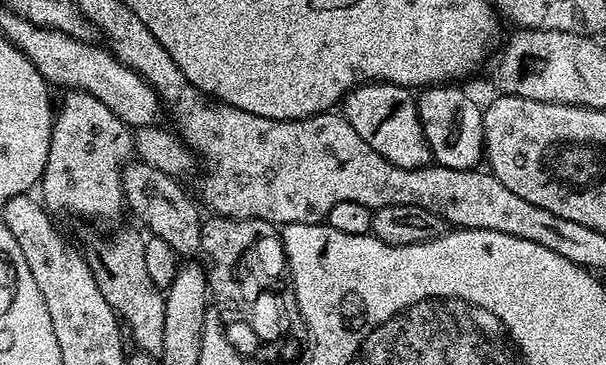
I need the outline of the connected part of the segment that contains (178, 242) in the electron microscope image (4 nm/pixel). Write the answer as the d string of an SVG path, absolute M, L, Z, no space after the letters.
M129 162L123 165L120 173L124 187L124 201L129 213L133 212L149 229L151 235L166 238L170 246L181 258L192 258L200 251L200 226L202 208L195 199L188 197L181 181L170 174L162 174L158 166L143 162Z

